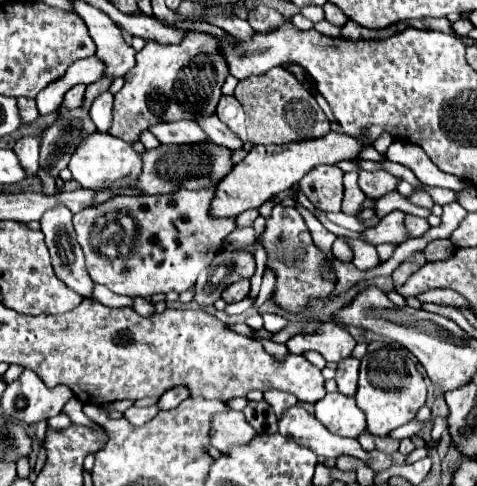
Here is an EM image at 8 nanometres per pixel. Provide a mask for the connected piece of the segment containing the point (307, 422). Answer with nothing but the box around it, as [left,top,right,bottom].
[278,405,370,463]

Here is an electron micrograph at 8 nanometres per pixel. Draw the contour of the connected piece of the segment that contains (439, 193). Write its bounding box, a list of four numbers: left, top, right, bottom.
[423,186,456,206]

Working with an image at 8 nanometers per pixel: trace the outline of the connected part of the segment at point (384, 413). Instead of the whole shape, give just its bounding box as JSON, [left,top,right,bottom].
[356,341,426,437]

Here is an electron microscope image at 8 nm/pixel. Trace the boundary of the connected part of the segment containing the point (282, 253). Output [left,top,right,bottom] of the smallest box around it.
[260,205,336,313]

